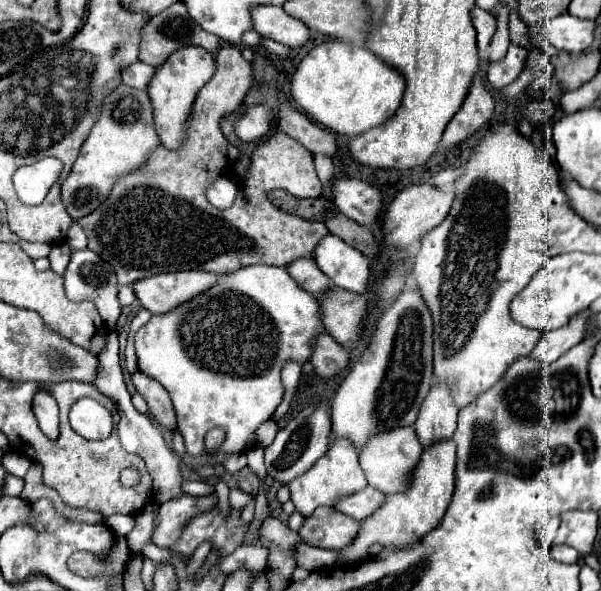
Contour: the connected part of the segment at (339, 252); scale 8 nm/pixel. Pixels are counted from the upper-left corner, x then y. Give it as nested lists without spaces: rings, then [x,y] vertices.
[[[327,235],[317,245],[313,259],[335,287],[353,293],[367,293],[371,283],[371,267],[367,257],[355,247],[335,235]]]

